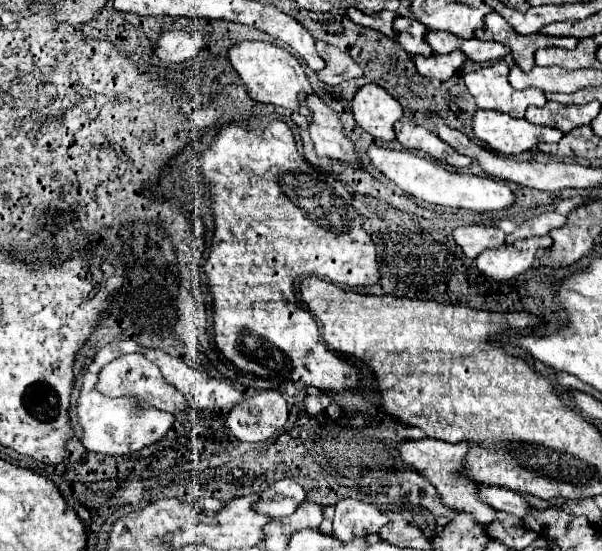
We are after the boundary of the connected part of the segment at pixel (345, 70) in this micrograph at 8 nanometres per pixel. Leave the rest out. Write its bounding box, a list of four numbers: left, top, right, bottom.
[316,41,362,85]

